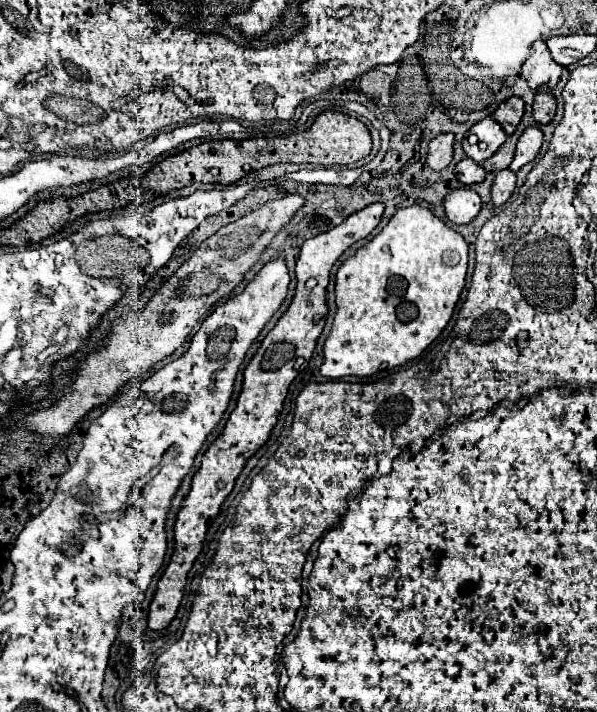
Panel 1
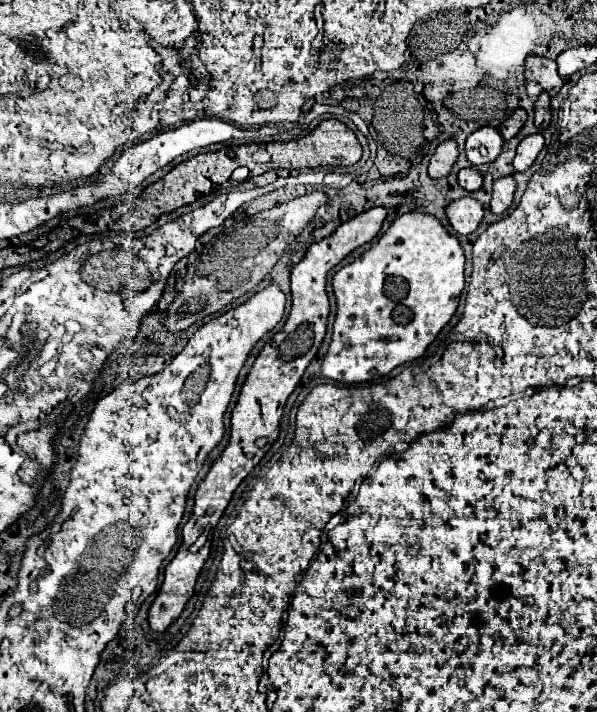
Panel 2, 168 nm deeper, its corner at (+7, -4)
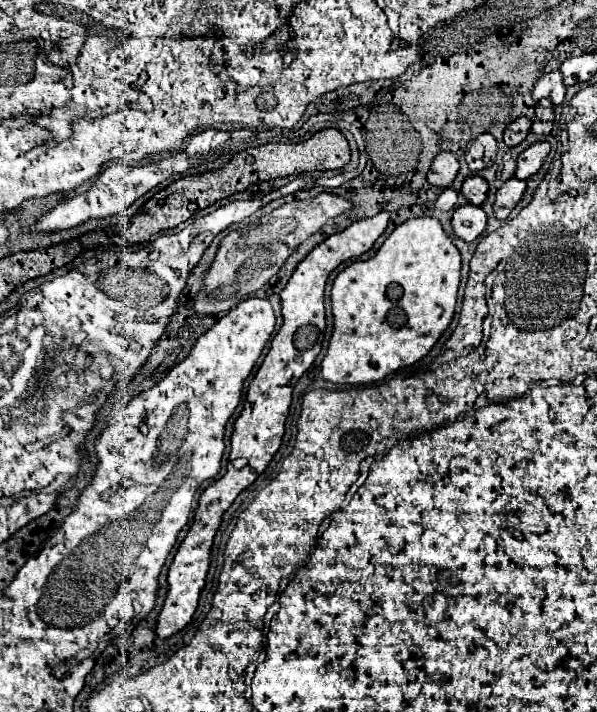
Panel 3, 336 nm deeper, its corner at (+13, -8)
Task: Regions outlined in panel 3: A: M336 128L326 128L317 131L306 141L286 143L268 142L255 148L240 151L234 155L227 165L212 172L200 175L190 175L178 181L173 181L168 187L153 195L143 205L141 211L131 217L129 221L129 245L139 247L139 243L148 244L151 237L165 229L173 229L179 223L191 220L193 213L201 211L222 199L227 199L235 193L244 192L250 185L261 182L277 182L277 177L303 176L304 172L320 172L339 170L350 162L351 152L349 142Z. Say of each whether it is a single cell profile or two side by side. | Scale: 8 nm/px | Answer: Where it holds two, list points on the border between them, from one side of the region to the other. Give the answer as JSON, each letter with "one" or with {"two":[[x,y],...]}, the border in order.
{"A":"one"}

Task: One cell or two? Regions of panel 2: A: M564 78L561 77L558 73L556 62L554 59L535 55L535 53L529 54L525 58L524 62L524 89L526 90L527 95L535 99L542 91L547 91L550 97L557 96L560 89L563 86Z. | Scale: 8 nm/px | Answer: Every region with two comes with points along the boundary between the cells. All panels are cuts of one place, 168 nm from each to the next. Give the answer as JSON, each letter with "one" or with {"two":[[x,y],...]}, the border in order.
{"A":"one"}

